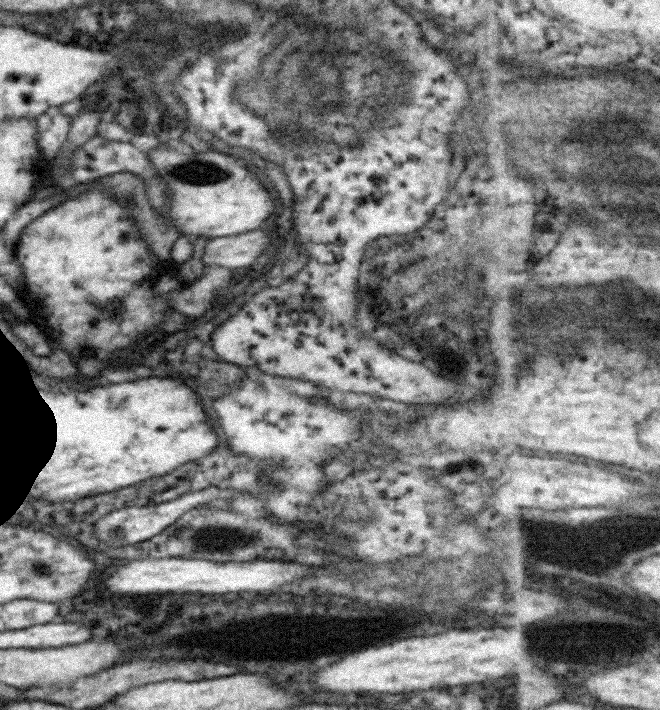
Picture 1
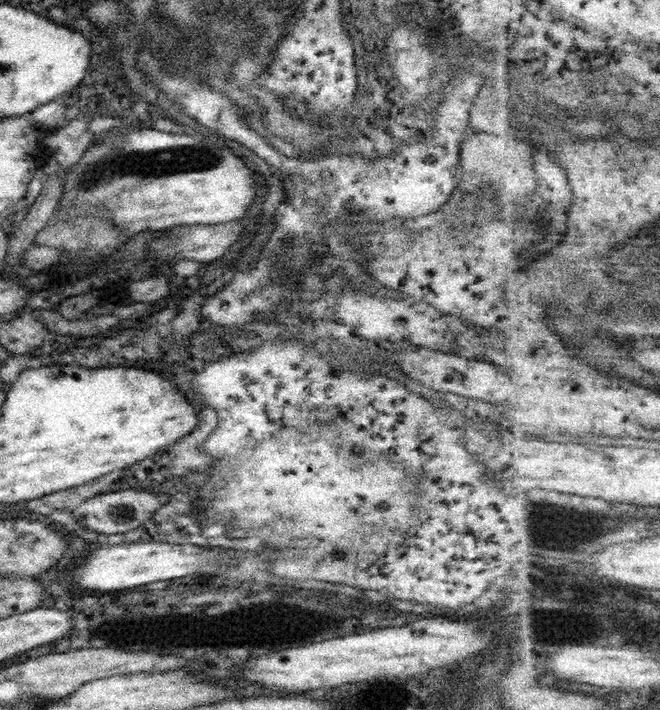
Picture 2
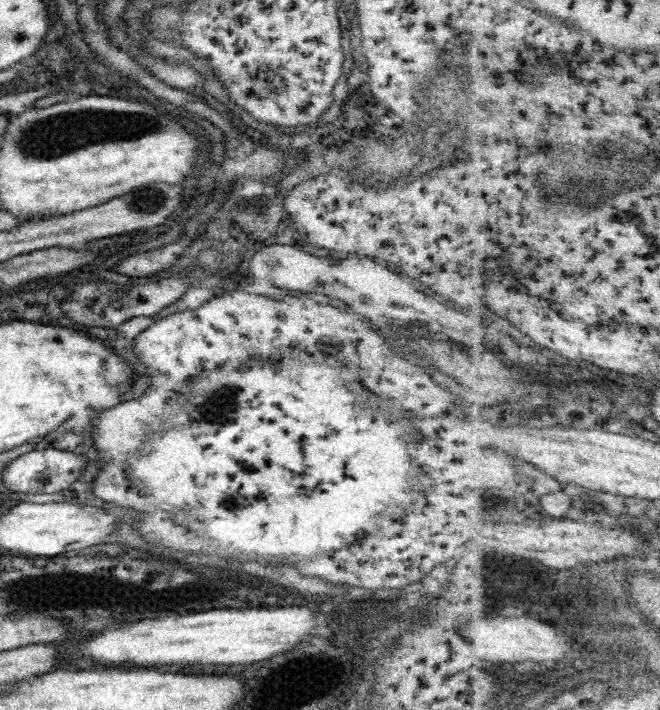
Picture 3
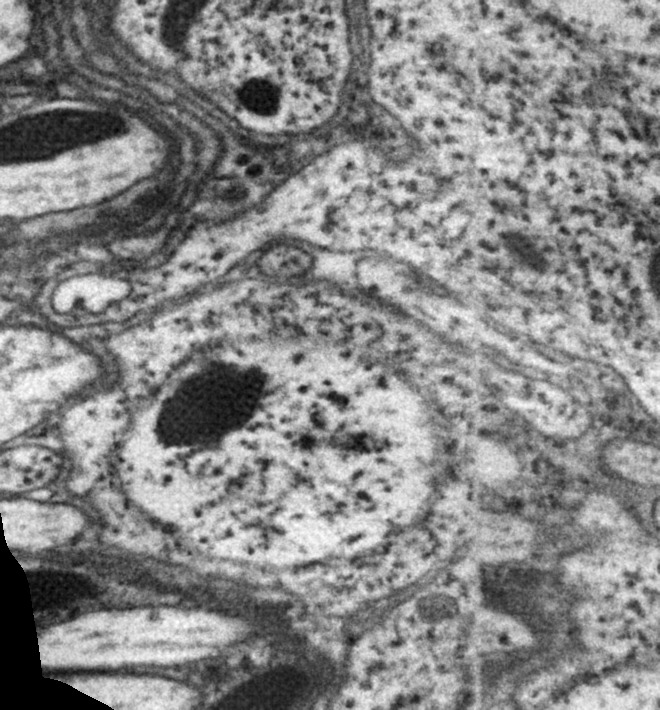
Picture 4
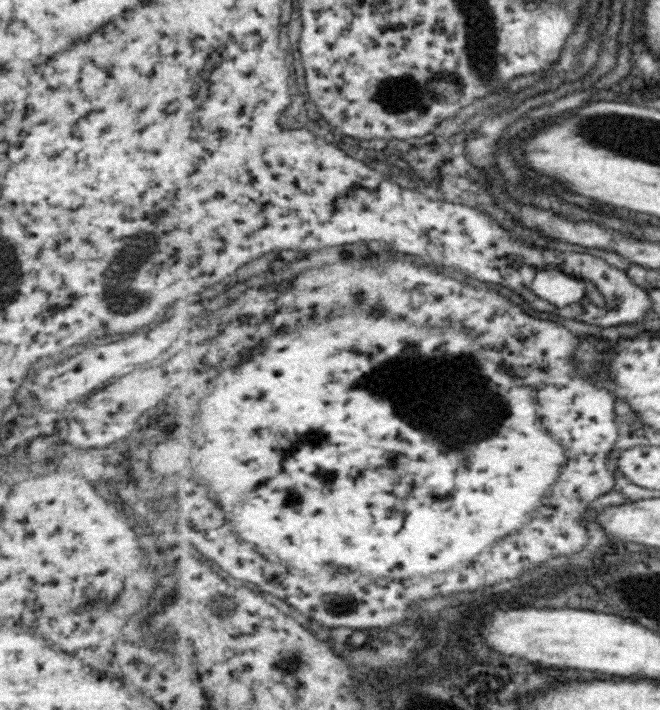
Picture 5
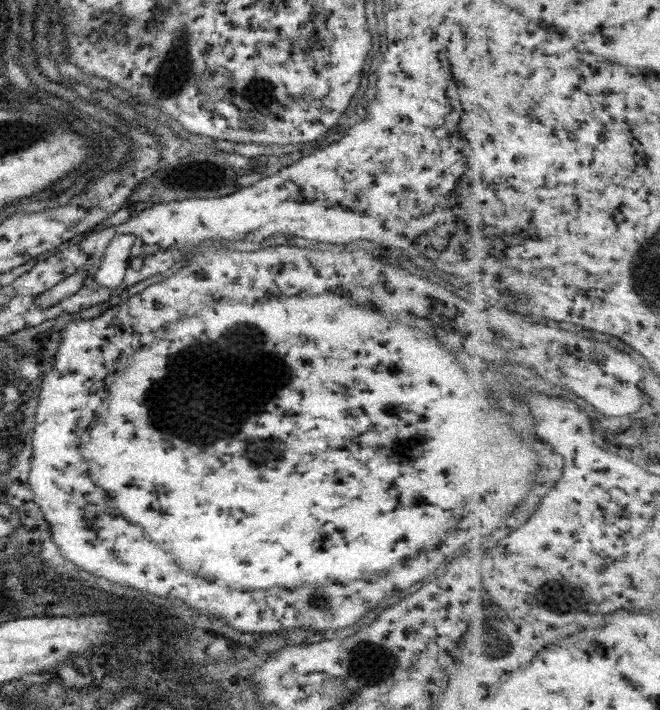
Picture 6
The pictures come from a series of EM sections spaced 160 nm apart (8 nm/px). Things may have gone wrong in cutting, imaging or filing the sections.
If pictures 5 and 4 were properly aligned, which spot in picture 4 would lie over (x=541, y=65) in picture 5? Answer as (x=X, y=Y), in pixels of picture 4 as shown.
(x=118, y=65)

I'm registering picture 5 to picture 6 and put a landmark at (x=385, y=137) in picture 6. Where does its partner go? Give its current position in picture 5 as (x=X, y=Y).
(x=274, y=137)

